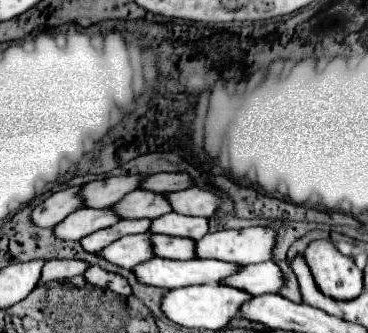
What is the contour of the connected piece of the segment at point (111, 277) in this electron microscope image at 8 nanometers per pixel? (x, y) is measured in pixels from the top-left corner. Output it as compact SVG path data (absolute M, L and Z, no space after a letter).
M88 267L84 277L86 277L86 281L90 285L96 285L100 289L110 289L110 291L122 295L122 297L128 297L132 293L132 289L130 289L130 285L128 285L128 281L124 277L120 277L116 273L108 273L108 271L100 269L100 267Z

